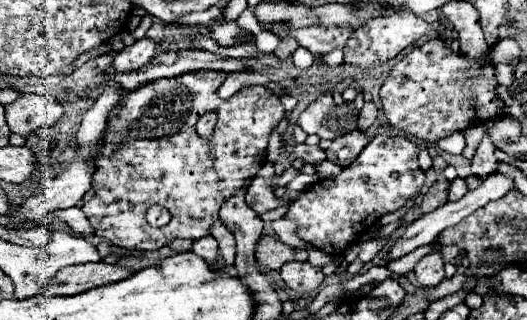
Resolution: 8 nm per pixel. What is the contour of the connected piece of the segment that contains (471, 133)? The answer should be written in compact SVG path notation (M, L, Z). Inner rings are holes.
M475 124L475 126L471 126L471 128L467 128L463 134L465 134L465 140L467 140L467 146L465 146L465 150L463 150L463 156L465 158L473 158L473 154L475 154L475 150L477 150L477 146L479 146L479 142L481 142L481 136L483 136L483 126L481 124Z

